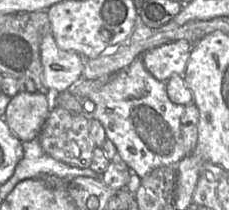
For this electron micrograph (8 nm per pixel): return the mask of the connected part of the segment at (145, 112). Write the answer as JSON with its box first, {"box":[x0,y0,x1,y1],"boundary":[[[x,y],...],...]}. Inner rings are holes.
{"box":[82,56,186,178],"boundary":[[[142,56],[129,66],[114,74],[99,90],[82,100],[86,117],[100,121],[106,137],[117,148],[121,159],[140,178],[144,178],[153,169],[160,166],[177,165],[186,155],[184,141],[181,136],[181,118],[185,106],[170,101],[165,82],[157,80],[144,66]]]}

